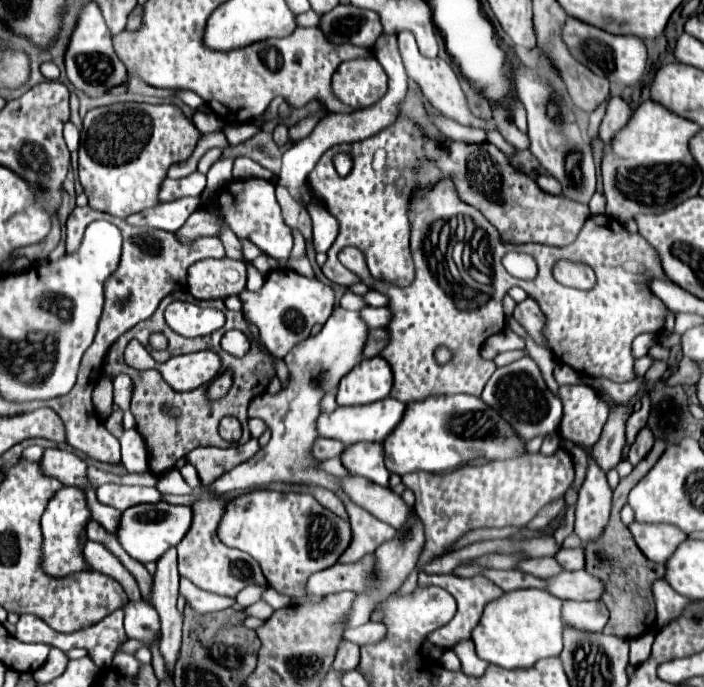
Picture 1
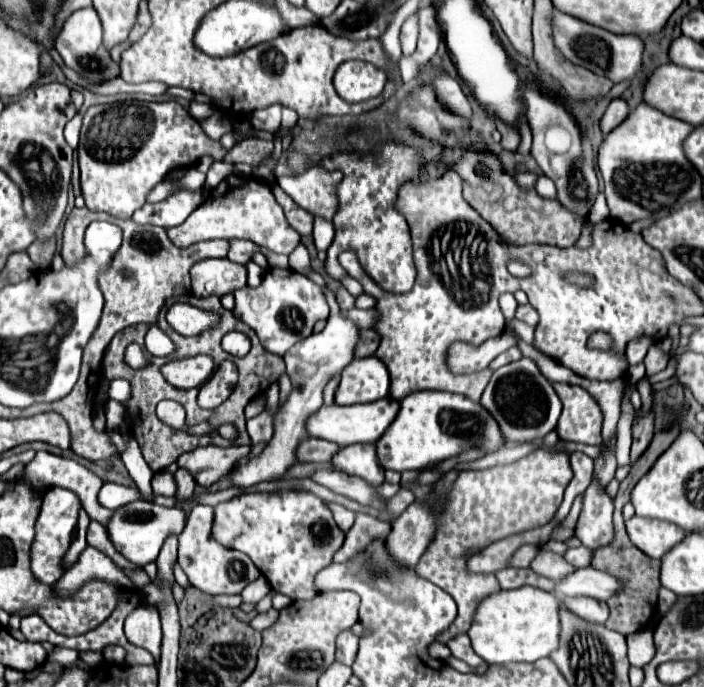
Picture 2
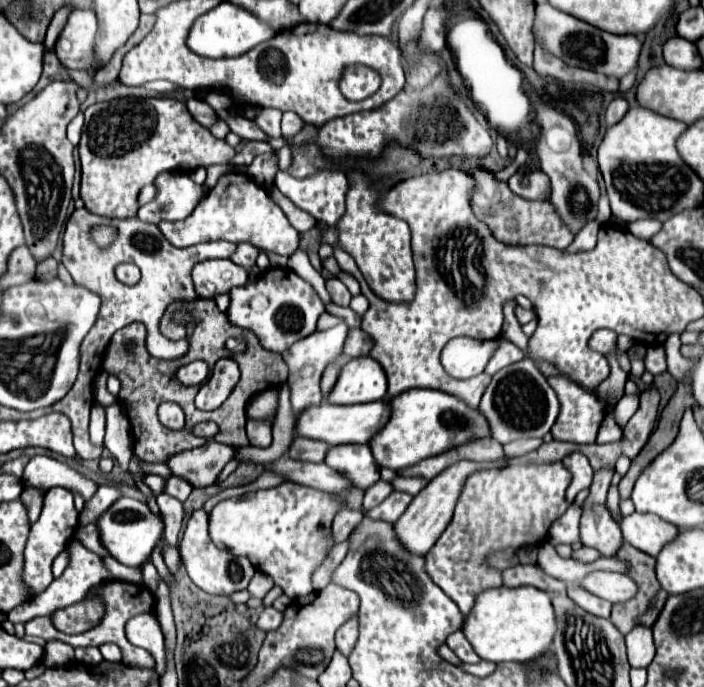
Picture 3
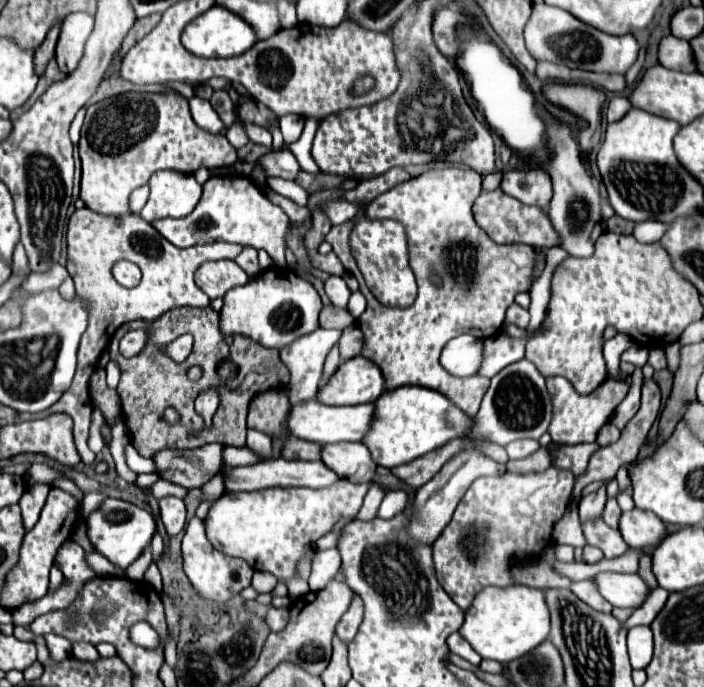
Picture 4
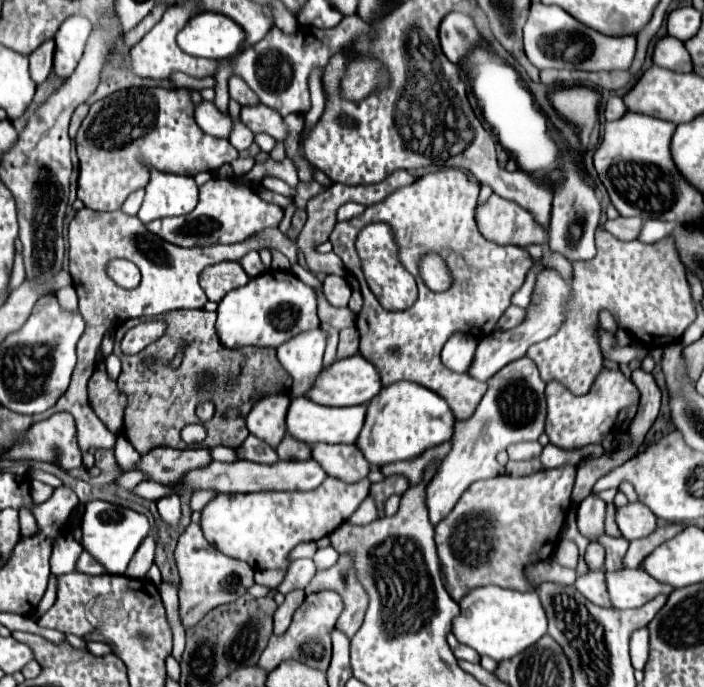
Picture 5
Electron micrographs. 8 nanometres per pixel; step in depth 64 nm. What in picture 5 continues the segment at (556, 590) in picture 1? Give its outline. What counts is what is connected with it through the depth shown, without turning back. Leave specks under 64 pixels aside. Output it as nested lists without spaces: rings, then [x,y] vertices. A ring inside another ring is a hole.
[[[618,570],[606,572],[606,584],[610,592],[610,600],[616,608],[638,608],[650,602],[654,596],[664,594],[670,596],[674,588],[666,588],[666,584],[658,584],[646,570]]]

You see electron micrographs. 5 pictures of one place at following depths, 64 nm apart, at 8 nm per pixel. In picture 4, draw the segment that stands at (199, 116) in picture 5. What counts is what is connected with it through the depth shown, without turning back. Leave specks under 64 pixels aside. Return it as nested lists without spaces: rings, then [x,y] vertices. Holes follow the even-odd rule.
[[[192,98],[190,100],[190,110],[192,110],[192,118],[194,118],[194,122],[202,128],[202,130],[206,130],[206,132],[210,132],[210,134],[220,134],[226,126],[222,124],[222,120],[220,120],[220,116],[214,112],[214,108],[210,106],[210,102],[208,100],[202,100],[202,98]]]

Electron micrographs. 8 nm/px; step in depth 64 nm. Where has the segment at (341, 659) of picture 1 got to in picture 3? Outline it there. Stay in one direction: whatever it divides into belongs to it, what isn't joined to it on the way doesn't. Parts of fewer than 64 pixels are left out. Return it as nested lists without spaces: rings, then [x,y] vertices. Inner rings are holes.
[[[354,614],[346,624],[342,624],[342,628],[338,628],[336,632],[336,648],[348,656],[354,648],[358,640],[358,614]]]

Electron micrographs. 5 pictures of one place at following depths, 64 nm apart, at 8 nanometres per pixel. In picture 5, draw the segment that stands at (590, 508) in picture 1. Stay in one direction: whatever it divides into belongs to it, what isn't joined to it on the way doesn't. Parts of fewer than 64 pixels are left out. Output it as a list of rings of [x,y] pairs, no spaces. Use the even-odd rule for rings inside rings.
[[[608,534],[600,536],[598,538],[600,544],[604,544],[606,548],[606,570],[614,572],[614,570],[622,570],[622,560],[626,556],[626,550],[628,550],[628,540],[620,540],[620,538],[612,538]]]

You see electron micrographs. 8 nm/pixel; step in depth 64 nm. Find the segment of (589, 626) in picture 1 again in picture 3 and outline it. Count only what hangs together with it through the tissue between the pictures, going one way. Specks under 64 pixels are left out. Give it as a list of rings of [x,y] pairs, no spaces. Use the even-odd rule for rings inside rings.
[[[568,586],[568,596],[580,606],[584,608],[586,612],[594,614],[594,616],[600,616],[600,618],[608,618],[610,616],[610,610],[612,610],[612,604],[586,592],[582,586]]]

